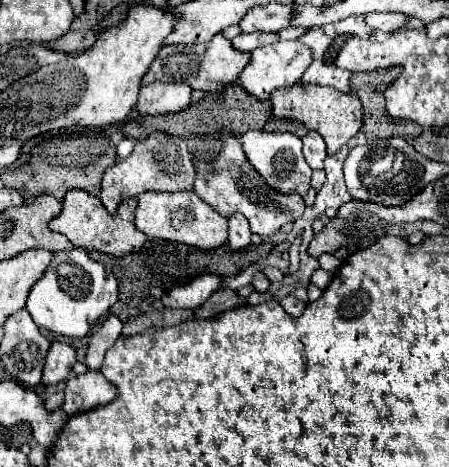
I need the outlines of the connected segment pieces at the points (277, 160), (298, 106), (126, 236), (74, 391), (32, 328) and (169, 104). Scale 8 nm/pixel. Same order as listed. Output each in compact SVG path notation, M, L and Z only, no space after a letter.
M247 131L241 137L243 151L249 163L259 171L259 175L271 185L275 191L281 193L299 193L305 199L305 205L311 207L315 203L315 191L311 189L311 167L307 165L301 153L301 139L291 133L265 133L265 131Z
M297 83L287 89L277 89L271 95L271 103L275 117L293 119L303 123L309 131L319 131L327 143L329 155L335 155L343 145L347 145L347 141L355 137L355 133L359 133L363 121L363 107L359 97L355 97L353 93L341 93L333 87Z
M71 189L65 195L63 211L49 223L49 229L63 233L73 243L73 247L97 249L97 251L107 253L111 257L123 257L131 251L141 249L143 243L147 241L147 235L137 231L137 227L133 223L135 209L137 209L137 199L129 197L127 201L121 201L121 209L115 215L109 215L97 197L87 195L87 191Z
M87 371L85 375L77 375L67 381L63 411L67 413L67 417L75 417L83 411L107 405L115 397L117 397L115 385L107 381L101 371Z
M19 309L5 321L1 363L21 383L29 387L39 385L49 347L51 343L41 335L27 309Z
M151 83L139 89L135 109L141 115L179 113L189 105L191 87L183 83Z

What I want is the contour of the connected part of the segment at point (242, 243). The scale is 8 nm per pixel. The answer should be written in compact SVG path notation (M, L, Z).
M233 215L229 219L229 247L231 249L241 249L251 243L251 231L249 223L243 215Z

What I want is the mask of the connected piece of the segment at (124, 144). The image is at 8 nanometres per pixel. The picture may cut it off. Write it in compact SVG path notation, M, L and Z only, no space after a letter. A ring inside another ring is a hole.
M125 137L125 139L117 145L117 155L119 155L119 159L129 157L131 151L135 149L135 145L137 145L137 139L133 139L133 137Z

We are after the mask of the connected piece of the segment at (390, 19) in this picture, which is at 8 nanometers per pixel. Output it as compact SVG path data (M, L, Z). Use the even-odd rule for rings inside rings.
M369 13L365 15L365 23L373 29L385 29L385 33L391 33L407 23L407 15L401 13Z

